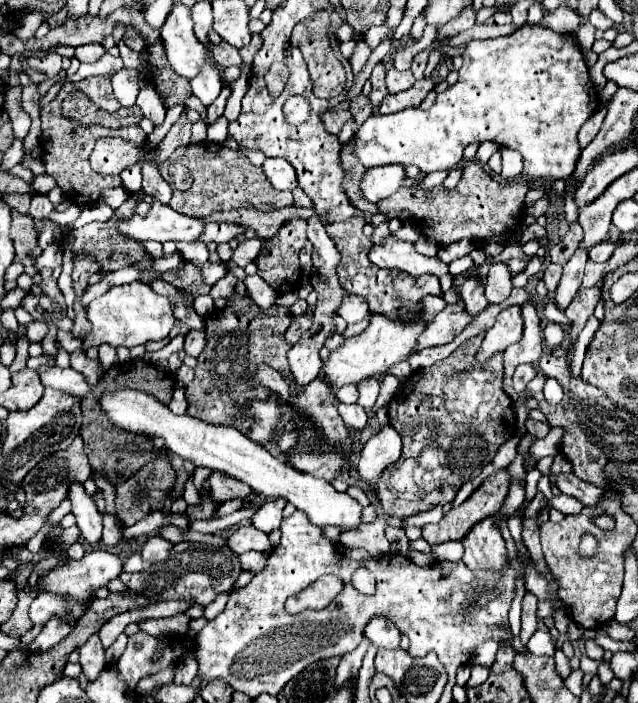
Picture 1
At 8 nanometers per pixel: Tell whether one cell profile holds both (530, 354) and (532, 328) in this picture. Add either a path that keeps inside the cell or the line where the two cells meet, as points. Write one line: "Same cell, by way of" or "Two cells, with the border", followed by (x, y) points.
Same cell, by way of (532, 341)

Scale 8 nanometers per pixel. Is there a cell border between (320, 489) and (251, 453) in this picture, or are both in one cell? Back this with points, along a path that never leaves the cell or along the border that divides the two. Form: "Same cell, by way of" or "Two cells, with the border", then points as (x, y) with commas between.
Same cell, by way of (283, 482)

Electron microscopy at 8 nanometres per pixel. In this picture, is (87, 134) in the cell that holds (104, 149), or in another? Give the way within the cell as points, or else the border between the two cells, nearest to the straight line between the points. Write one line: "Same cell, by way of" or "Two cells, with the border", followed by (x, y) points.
Two cells, with the border (113, 137), (102, 137), (100, 140), (97, 140), (97, 143), (94, 145), (89, 160), (91, 168), (96, 173), (111, 176), (119, 175)

